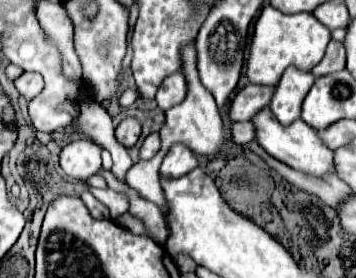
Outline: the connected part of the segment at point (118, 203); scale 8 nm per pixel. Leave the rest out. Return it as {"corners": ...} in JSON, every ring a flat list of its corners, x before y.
{"corners":[[90,188,90,192,106,205,110,210,111,219,115,220,117,217,121,217,127,209,129,209,129,203,127,203,127,197,123,197,121,193,113,191,111,188,106,189]]}

